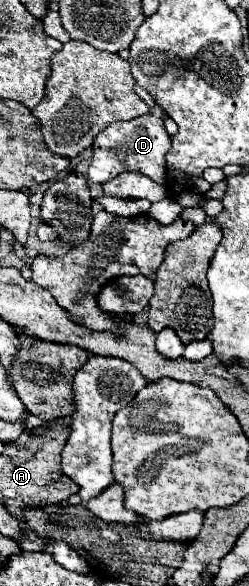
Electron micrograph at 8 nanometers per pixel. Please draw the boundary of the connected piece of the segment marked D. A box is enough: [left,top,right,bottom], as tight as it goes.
[89,114,171,184]

